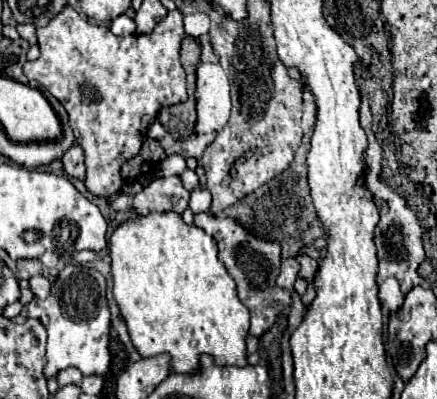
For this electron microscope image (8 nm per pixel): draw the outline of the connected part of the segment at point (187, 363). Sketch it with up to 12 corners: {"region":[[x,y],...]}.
{"region":[[176,212],[110,238],[142,358],[246,366],[250,312],[214,238]]}

